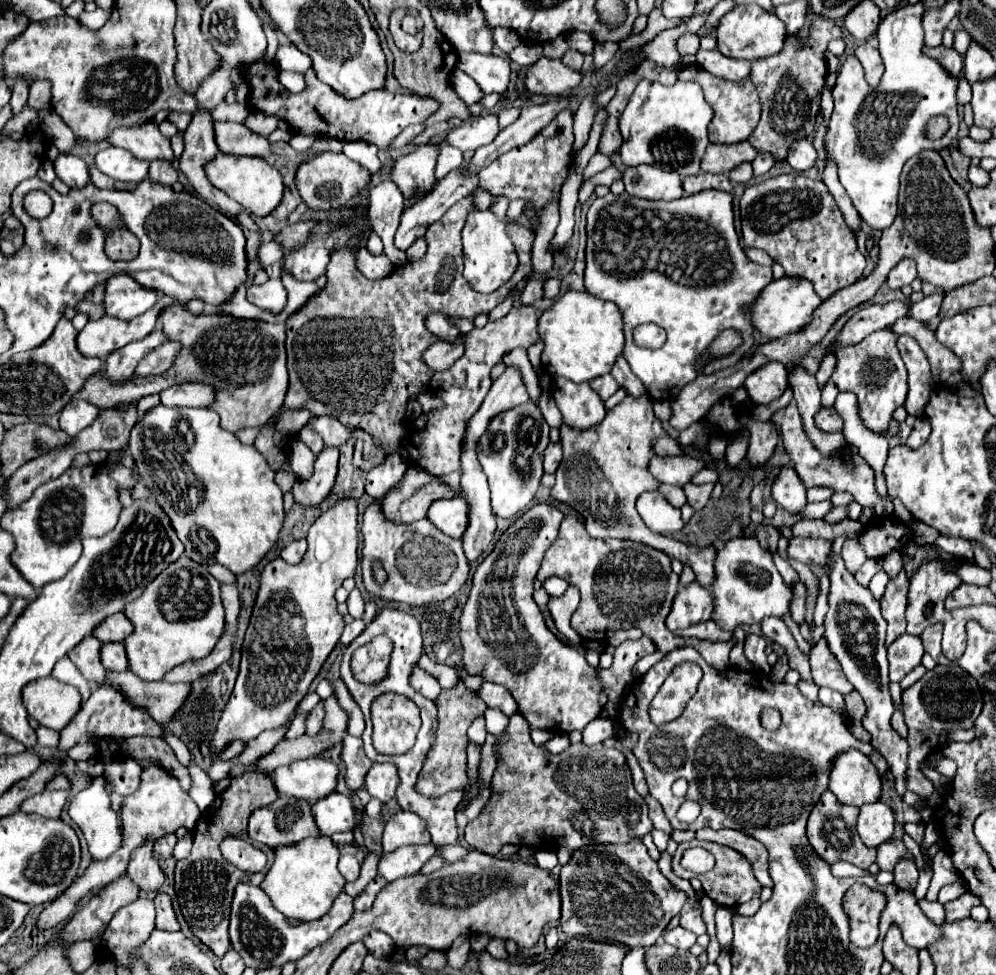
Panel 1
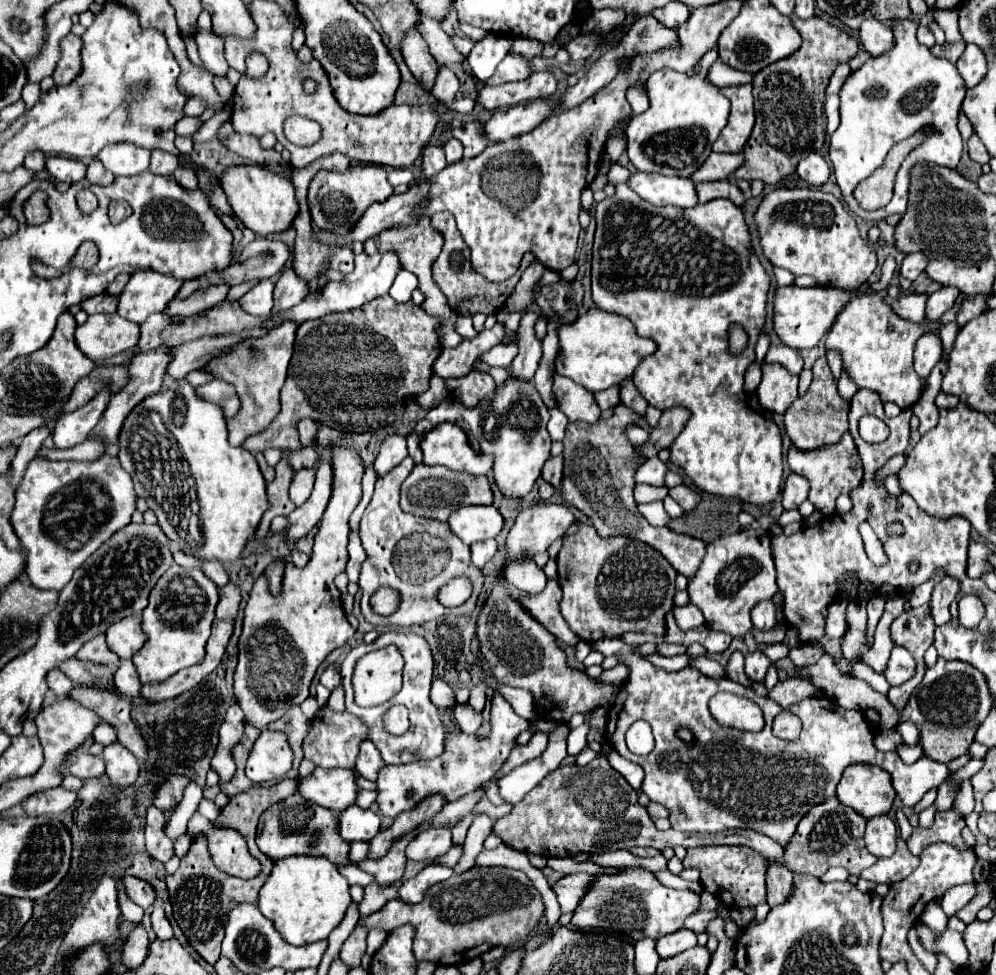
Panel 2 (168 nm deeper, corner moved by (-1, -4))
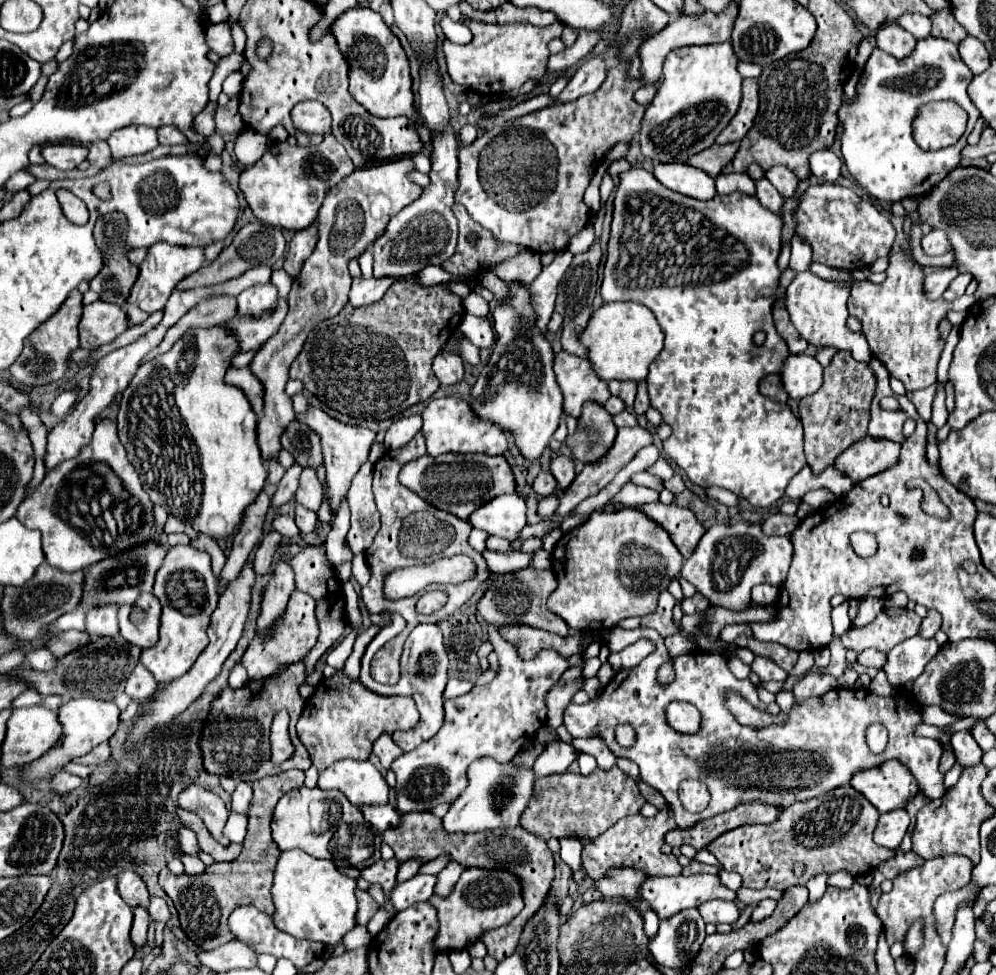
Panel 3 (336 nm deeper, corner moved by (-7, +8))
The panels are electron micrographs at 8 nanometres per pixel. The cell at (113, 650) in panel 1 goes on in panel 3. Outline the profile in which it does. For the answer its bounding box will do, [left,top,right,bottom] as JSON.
[125,665,157,701]

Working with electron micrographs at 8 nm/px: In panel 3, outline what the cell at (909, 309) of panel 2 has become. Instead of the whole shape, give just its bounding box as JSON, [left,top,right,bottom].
[925,267,959,299]

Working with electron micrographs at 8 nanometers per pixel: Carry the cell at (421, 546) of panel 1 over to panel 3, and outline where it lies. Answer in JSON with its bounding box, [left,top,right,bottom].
[361,433,489,683]

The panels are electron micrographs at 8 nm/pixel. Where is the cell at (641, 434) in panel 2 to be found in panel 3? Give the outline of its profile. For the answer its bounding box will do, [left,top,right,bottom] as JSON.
[613,411,637,427]

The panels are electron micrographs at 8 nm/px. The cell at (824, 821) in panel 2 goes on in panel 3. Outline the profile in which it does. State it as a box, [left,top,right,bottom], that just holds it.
[707,785,895,889]

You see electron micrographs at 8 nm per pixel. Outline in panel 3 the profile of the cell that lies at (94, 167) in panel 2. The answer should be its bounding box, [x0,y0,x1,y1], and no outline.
[87,141,111,167]

